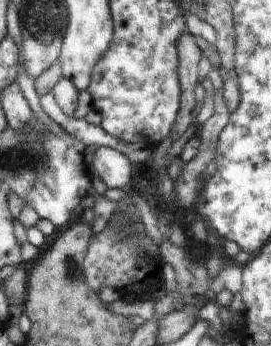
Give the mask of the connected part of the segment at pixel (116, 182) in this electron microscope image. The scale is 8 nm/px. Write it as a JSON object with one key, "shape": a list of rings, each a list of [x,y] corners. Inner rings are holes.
{"shape":[[[99,146],[92,155],[91,173],[96,173],[108,188],[130,192],[132,185],[131,161],[113,148]]]}

